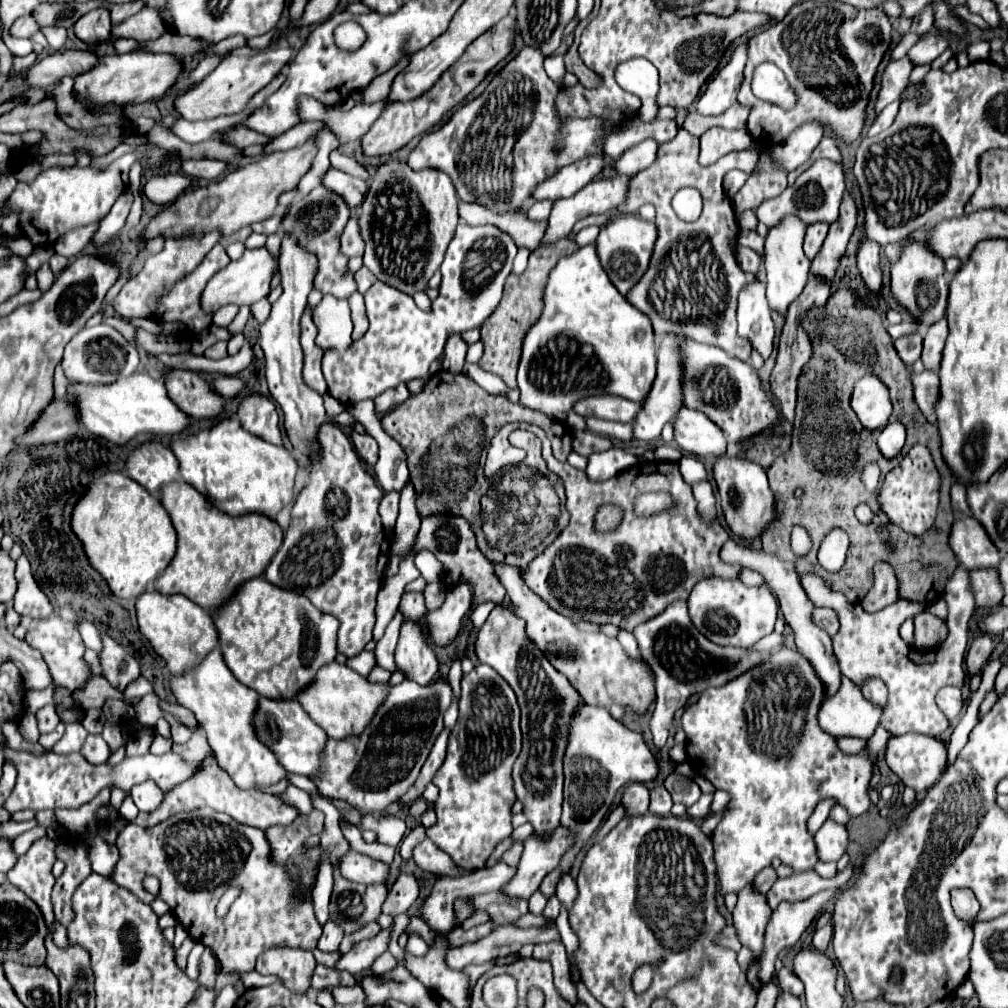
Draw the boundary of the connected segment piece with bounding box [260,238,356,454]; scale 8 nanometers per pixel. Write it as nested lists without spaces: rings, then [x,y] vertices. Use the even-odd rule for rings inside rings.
[[[282,238],[282,248],[280,248],[280,274],[282,274],[282,296],[278,302],[272,306],[270,316],[266,318],[264,324],[260,324],[260,346],[266,356],[266,378],[268,378],[268,388],[272,398],[280,404],[284,412],[284,428],[288,432],[288,438],[294,446],[300,448],[302,454],[308,454],[308,438],[316,434],[316,426],[320,422],[339,423],[341,426],[350,428],[356,420],[343,411],[339,415],[331,418],[326,416],[324,406],[322,406],[322,396],[308,388],[302,378],[302,348],[300,348],[300,318],[306,308],[306,298],[312,290],[312,274],[316,272],[316,260],[312,254],[300,252],[300,246],[292,242],[290,238]]]

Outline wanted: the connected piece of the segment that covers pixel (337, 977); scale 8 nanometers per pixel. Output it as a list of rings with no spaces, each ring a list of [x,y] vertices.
[[[318,964],[314,968],[314,974],[310,978],[310,986],[314,990],[322,990],[322,988],[332,988],[336,984],[342,984],[342,986],[352,986],[356,984],[356,978],[354,974],[348,974],[344,970],[338,970],[338,968],[328,968],[328,966],[322,966]]]

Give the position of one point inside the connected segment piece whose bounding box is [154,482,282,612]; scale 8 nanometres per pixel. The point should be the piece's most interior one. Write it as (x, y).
(216, 552)

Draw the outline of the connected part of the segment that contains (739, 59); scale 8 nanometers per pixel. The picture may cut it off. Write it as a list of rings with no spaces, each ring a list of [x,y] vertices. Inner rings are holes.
[[[748,42],[736,46],[730,62],[718,70],[718,74],[708,82],[706,92],[700,96],[696,110],[704,116],[718,116],[736,102],[738,88],[742,84],[742,70],[748,58]]]

